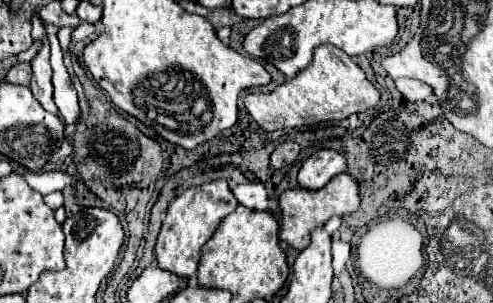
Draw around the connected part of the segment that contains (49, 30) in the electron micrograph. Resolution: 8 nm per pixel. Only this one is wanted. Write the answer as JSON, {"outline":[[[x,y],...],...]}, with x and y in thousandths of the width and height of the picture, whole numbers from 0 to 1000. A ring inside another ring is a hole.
{"outline":[[[89,73],[89,106],[97,119],[97,145],[101,145],[101,218],[105,218],[105,284],[110,284],[110,337],[122,363],[122,383],[134,409],[150,409],[162,370],[158,350],[158,317],[154,297],[142,271],[142,244],[126,205],[126,158],[118,145],[114,106],[118,92],[110,79],[93,79]]]}

